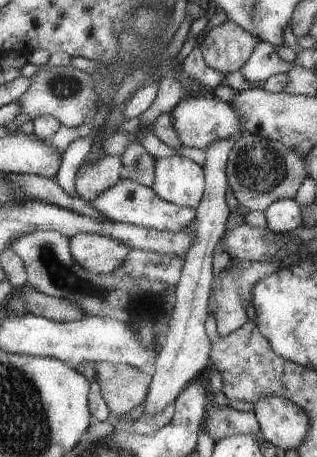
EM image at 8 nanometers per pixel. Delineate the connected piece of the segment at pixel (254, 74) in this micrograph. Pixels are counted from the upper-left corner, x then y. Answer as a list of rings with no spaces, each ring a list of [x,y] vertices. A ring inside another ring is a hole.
[[[258,41],[249,61],[239,71],[248,82],[262,82],[274,74],[288,72],[294,66],[294,63],[289,65],[278,58],[273,46],[268,42]]]

